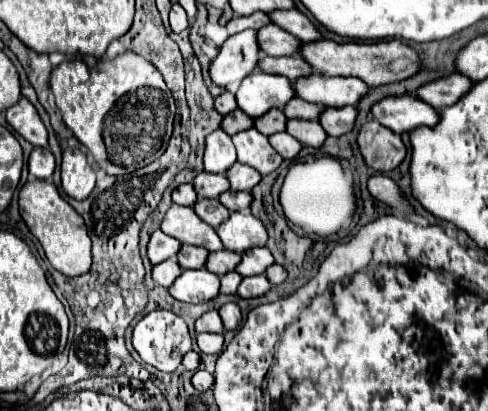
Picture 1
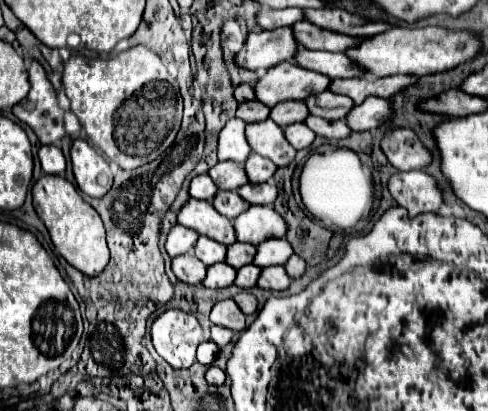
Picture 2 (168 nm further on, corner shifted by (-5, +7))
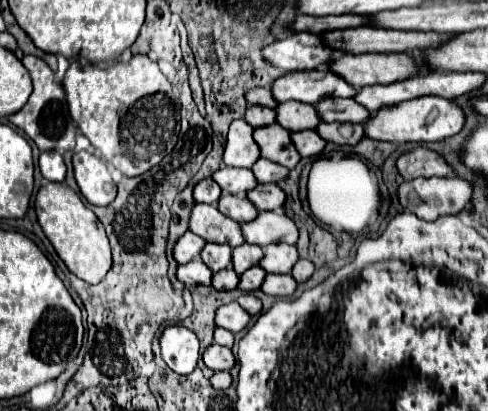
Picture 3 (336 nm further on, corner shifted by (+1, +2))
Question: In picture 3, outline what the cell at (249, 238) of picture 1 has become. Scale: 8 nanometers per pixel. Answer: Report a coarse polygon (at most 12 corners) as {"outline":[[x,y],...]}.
{"outline":[[263,211],[243,223],[247,243],[297,243],[299,229],[285,215]]}

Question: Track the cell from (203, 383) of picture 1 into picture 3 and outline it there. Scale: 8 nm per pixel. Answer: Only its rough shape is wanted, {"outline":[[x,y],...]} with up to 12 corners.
{"outline":[[217,371],[211,377],[215,389],[227,389],[233,383],[229,371]]}

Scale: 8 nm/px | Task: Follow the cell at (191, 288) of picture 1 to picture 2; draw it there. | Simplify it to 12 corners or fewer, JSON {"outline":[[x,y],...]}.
{"outline":[[225,262],[207,268],[201,284],[205,288],[225,288],[233,284],[235,268]]}

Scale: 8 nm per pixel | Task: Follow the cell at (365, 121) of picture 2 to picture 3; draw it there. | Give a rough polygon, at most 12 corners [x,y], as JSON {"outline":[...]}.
{"outline":[[443,97],[383,107],[365,135],[433,143],[457,135],[463,109]]}

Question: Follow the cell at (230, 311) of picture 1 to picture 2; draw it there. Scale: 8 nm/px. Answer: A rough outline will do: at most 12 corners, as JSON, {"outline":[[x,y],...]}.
{"outline":[[249,292],[233,296],[243,314],[257,310],[257,300]]}

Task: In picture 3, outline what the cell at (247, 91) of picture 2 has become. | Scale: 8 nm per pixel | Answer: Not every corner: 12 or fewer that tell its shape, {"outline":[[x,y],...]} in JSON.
{"outline":[[253,87],[245,97],[251,105],[275,109],[271,89]]}

